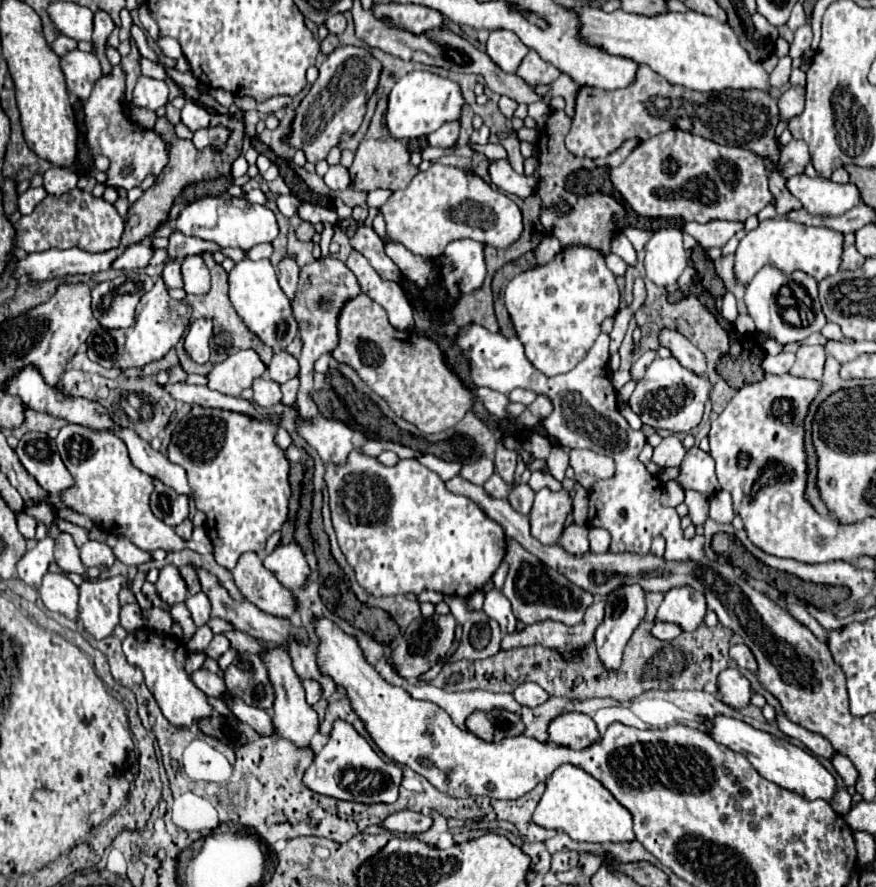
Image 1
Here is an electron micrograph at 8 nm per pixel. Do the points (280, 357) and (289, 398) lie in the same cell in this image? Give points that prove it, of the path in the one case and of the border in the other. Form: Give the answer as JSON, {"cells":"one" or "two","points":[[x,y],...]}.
{"cells":"two","points":[[281,385],[287,383],[287,380],[290,380],[291,378],[298,376]]}

